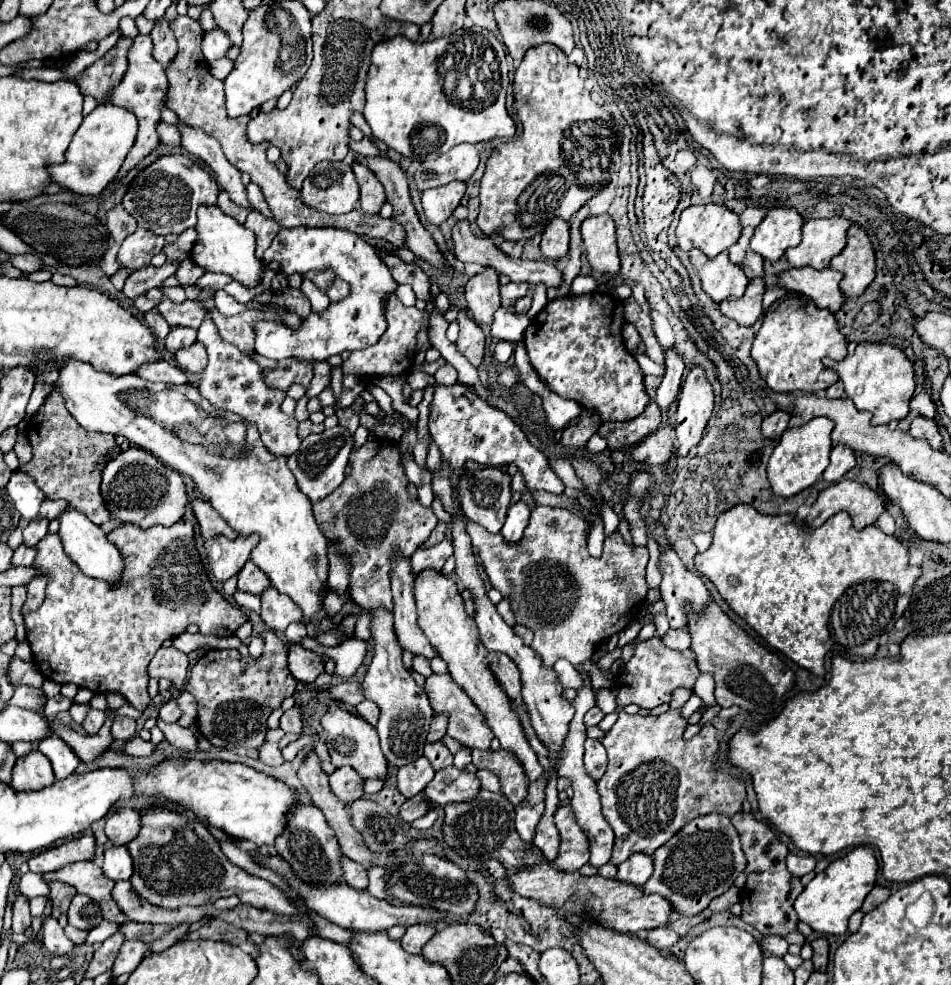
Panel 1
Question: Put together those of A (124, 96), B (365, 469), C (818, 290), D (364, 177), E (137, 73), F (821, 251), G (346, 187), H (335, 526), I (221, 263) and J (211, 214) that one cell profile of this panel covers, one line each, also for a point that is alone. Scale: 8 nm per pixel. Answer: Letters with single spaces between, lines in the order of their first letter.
A E
B H
C
D
F
G
I J

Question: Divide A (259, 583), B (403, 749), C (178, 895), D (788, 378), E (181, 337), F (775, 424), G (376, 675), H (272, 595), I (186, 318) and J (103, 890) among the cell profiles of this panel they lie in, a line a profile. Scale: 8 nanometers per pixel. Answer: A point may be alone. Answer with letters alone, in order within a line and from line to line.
A
B G
C
D
E
F
H
I
J

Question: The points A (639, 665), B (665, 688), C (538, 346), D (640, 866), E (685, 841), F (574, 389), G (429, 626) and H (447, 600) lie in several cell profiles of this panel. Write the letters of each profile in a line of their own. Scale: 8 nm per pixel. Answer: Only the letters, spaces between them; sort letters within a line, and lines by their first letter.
A B
C F
D
E
G H

